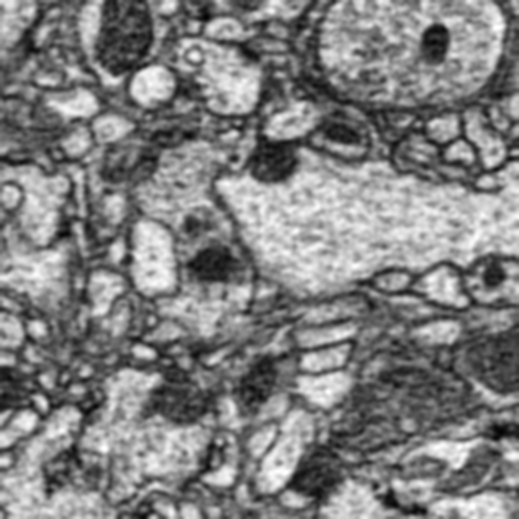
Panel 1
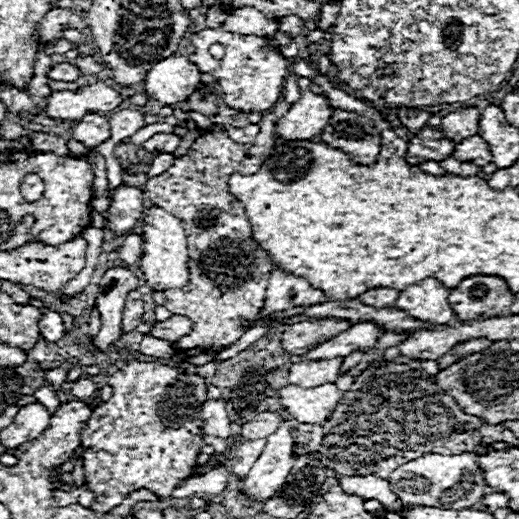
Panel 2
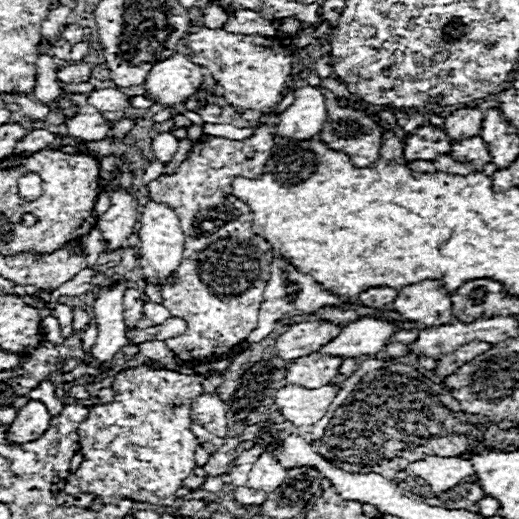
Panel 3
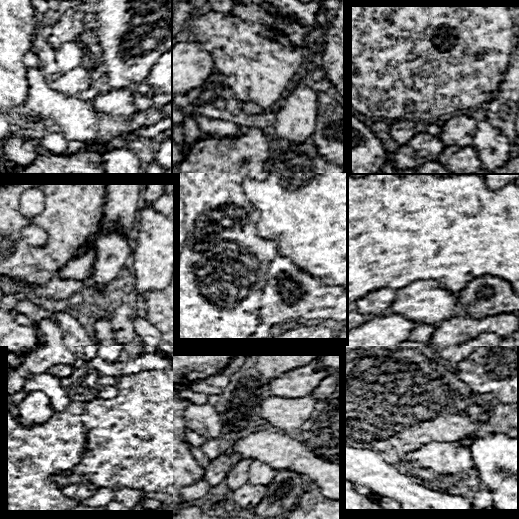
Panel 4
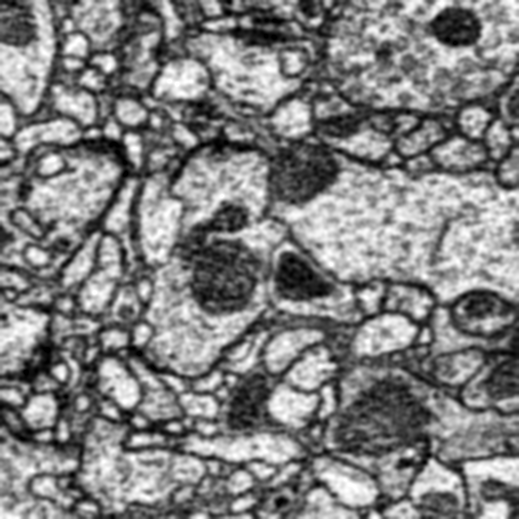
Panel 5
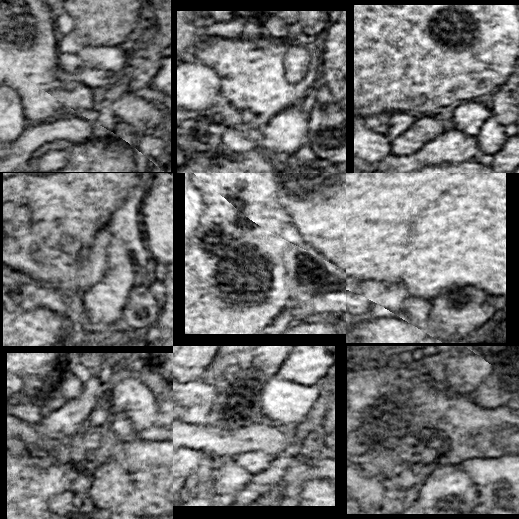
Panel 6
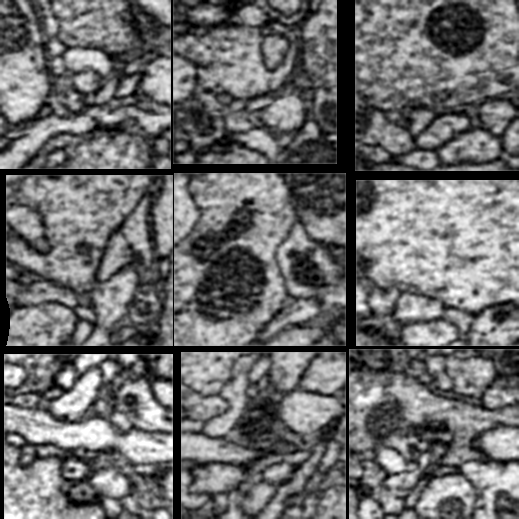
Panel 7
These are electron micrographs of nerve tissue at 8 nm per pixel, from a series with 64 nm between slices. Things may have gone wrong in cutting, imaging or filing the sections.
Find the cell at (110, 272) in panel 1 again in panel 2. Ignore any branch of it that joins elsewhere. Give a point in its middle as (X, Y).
(116, 284)

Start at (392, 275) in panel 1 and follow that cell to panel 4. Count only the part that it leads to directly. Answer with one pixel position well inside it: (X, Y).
(376, 303)

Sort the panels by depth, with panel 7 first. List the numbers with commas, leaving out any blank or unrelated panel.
7, 6, 5, 4, 3, 2, 1

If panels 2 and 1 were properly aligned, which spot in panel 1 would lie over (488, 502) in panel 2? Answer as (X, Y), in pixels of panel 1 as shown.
(498, 485)

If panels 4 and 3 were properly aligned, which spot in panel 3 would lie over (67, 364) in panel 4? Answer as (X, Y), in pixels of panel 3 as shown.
(65, 371)

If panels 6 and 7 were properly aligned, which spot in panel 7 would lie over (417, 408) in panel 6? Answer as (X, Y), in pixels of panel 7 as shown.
(420, 408)

